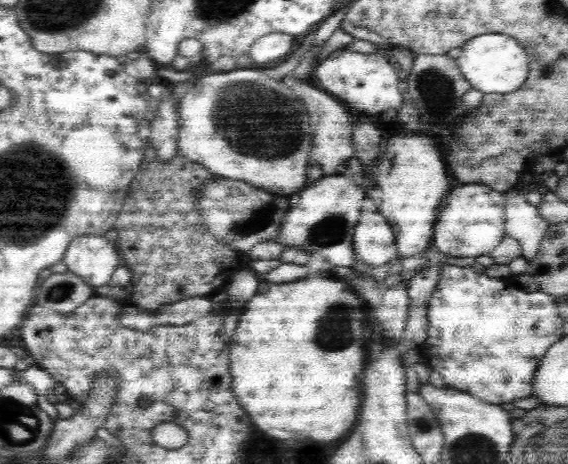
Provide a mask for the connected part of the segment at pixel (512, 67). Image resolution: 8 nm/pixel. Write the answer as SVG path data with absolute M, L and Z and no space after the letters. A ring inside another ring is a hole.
M484 33L469 39L456 59L461 74L472 88L483 93L508 94L517 91L527 79L529 56L517 39L501 33Z

